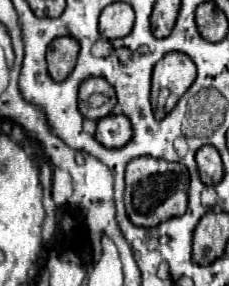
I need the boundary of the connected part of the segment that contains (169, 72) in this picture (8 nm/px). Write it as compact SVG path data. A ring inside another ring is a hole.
M169 52L165 54L153 68L153 92L161 88L169 88L165 112L171 112L177 100L187 92L197 76L197 68L187 54Z

